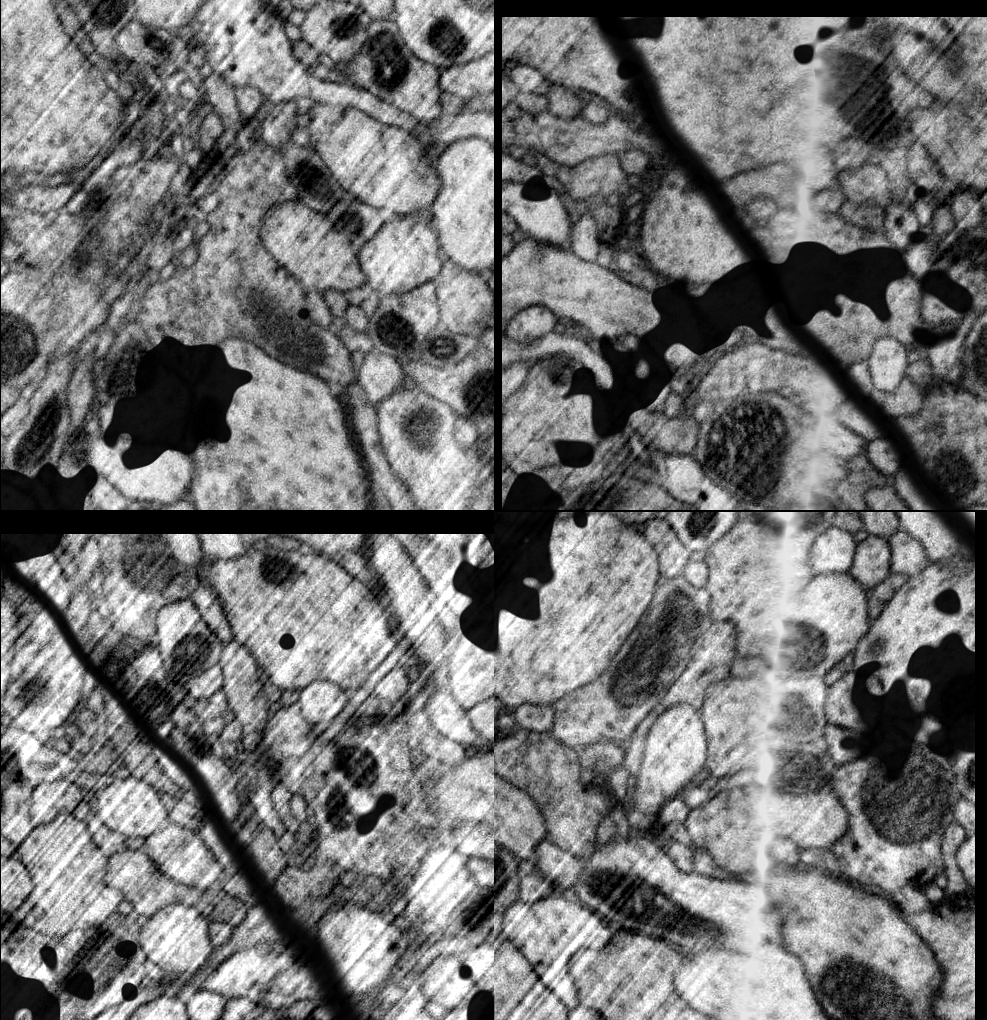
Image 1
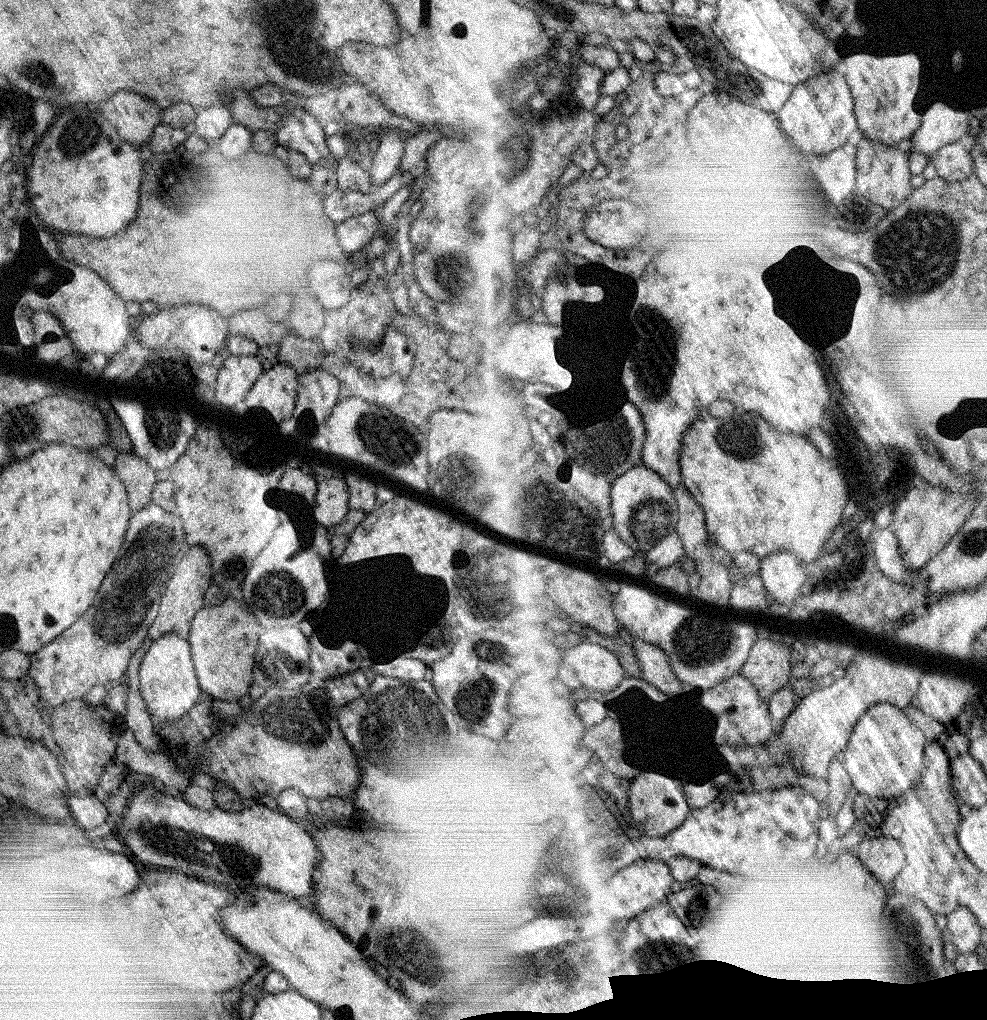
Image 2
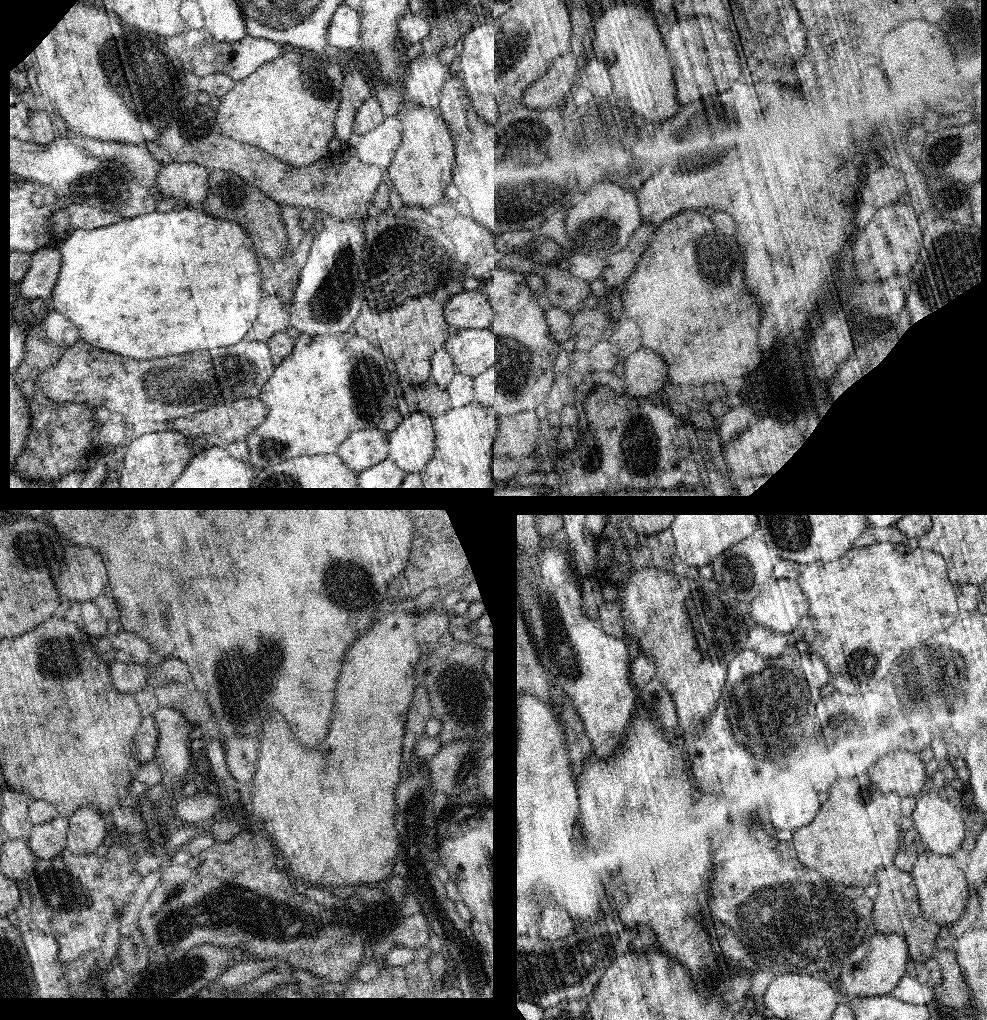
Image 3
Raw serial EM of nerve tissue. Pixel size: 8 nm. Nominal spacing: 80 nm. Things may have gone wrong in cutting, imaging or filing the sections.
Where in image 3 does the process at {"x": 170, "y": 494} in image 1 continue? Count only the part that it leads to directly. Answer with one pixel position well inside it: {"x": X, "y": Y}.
{"x": 626, "y": 40}

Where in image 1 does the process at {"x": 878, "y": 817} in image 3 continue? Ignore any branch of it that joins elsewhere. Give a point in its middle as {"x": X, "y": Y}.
{"x": 68, "y": 869}

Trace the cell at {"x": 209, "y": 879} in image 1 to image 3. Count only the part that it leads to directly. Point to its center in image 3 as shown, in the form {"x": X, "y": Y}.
{"x": 943, "y": 895}

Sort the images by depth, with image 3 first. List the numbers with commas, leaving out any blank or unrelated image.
3, 2, 1

